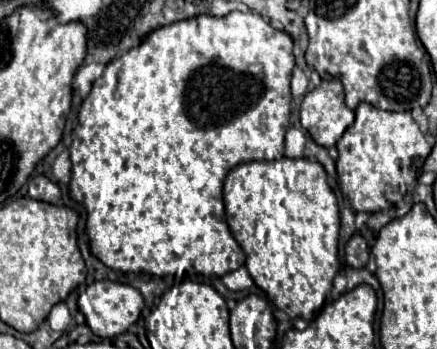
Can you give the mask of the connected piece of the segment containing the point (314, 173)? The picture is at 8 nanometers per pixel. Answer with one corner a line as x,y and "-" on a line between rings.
290,159
250,161
234,167
224,179
224,207
228,227
246,253
246,269
254,283
268,295
270,303
292,319
312,321
322,309
332,289
338,263
338,205
326,181
326,171
318,161

